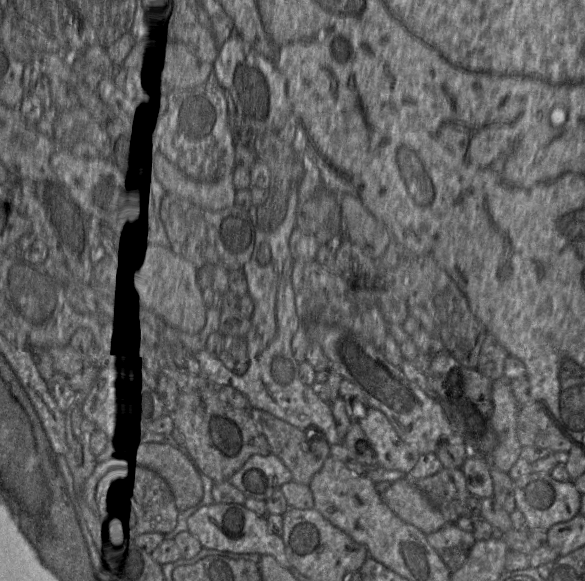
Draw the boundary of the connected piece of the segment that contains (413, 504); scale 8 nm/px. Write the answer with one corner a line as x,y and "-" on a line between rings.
404,478
393,482
381,498
399,518
425,535
436,532
448,523
413,480

